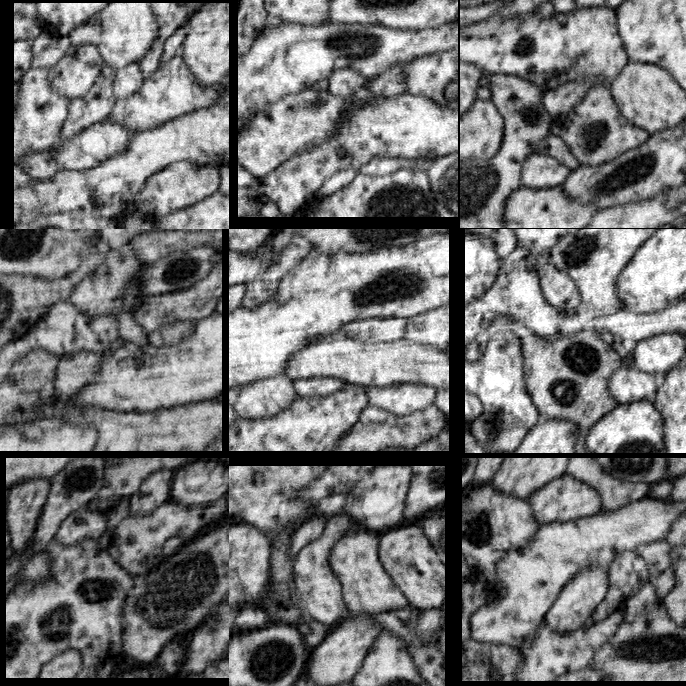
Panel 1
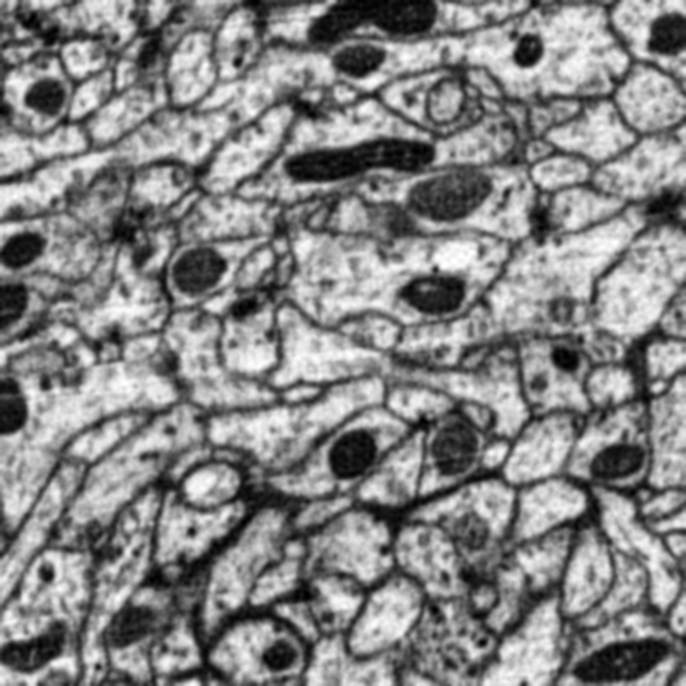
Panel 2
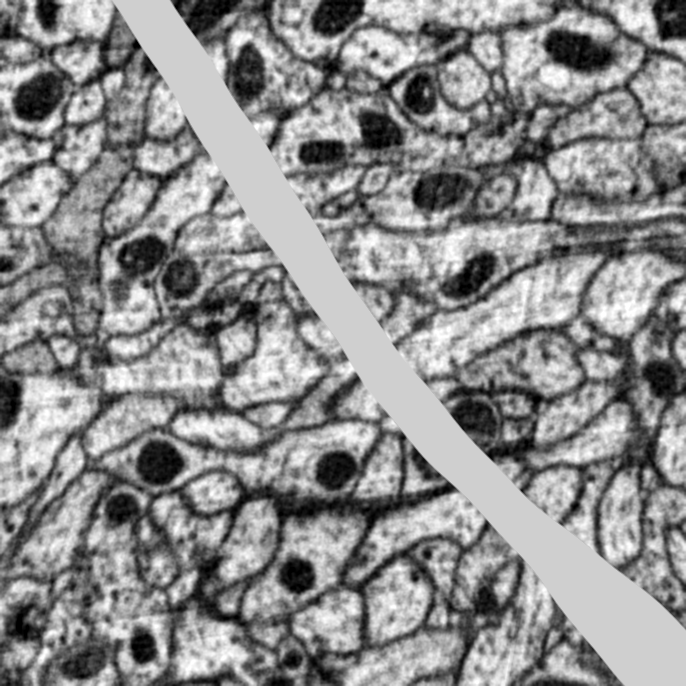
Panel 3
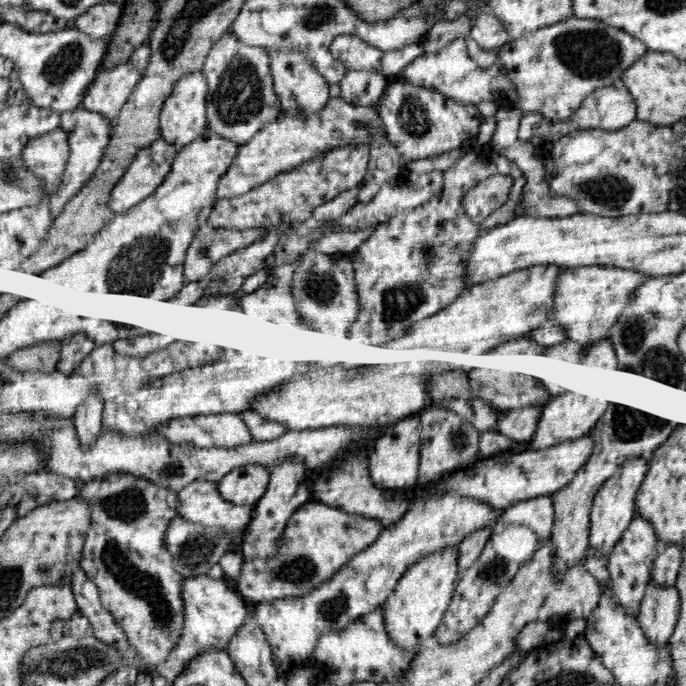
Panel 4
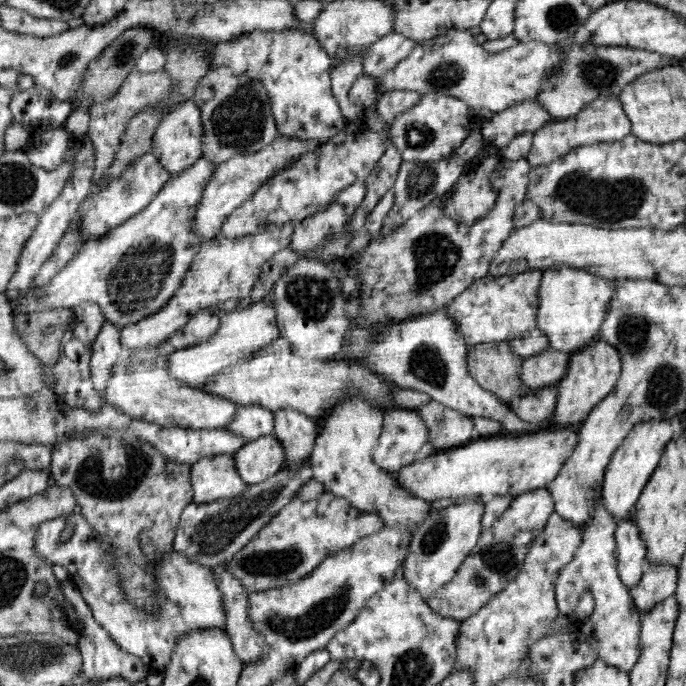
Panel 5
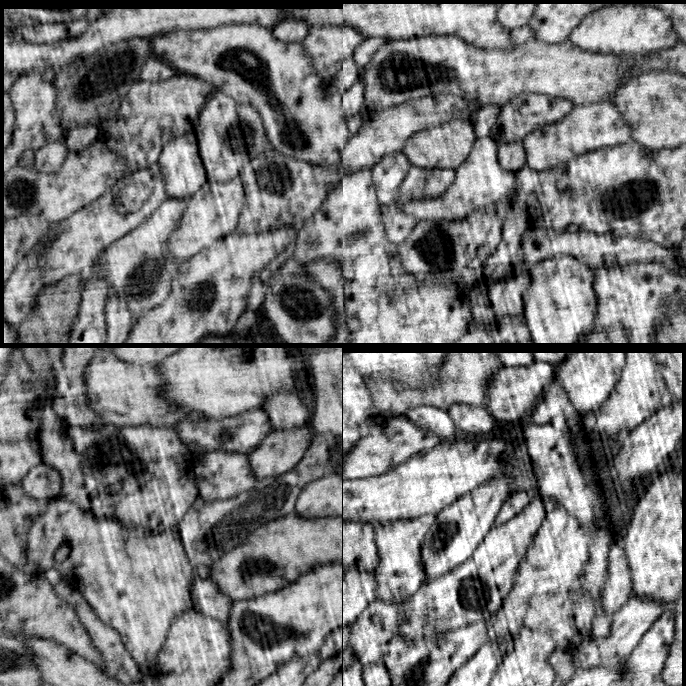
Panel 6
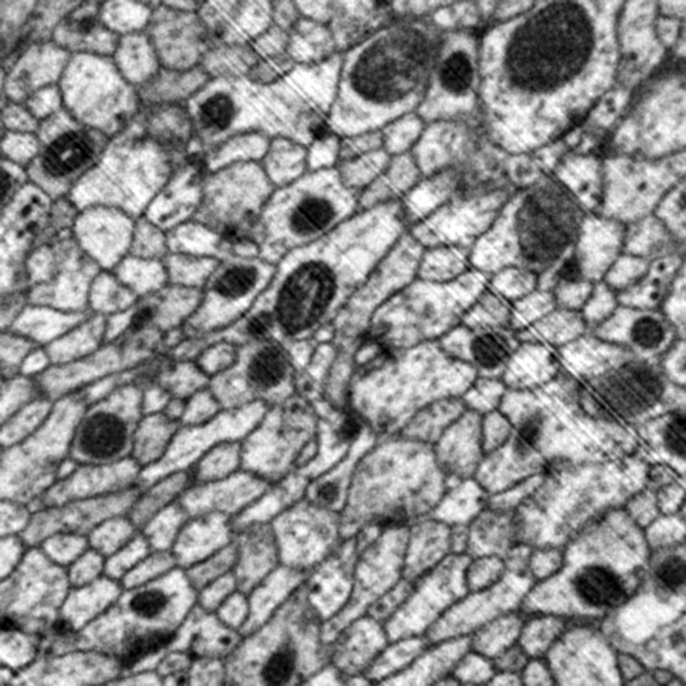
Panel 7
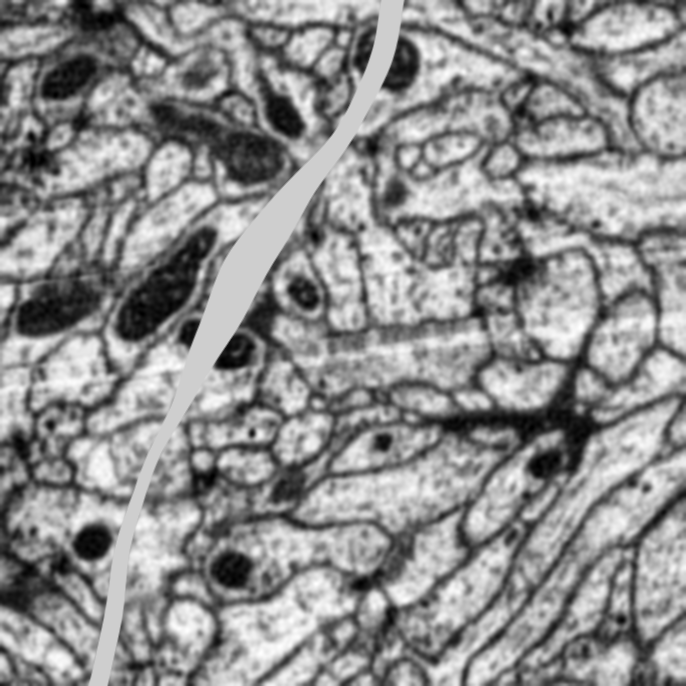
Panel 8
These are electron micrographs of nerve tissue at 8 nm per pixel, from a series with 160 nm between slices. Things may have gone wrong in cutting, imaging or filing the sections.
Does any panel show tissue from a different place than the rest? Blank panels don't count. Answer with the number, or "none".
7

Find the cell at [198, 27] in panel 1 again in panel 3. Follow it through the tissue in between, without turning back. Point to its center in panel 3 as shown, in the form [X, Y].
[168, 109]

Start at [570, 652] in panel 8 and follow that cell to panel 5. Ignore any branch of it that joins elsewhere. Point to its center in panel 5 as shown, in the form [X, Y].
[658, 583]

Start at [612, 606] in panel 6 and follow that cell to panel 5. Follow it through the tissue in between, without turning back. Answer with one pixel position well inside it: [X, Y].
[632, 561]

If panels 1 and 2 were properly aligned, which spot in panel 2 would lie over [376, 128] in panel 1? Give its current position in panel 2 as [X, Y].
[368, 140]

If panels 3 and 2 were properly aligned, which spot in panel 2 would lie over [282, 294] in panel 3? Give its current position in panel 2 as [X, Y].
[302, 278]

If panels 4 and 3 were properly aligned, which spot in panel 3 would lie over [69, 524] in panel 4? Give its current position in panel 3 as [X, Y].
[57, 523]

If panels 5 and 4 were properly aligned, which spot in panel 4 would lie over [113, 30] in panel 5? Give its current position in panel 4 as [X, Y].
[115, 21]

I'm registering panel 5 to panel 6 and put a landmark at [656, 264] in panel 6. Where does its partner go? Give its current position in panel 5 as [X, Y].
[657, 261]

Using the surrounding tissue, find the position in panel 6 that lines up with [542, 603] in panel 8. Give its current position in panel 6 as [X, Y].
[531, 609]

